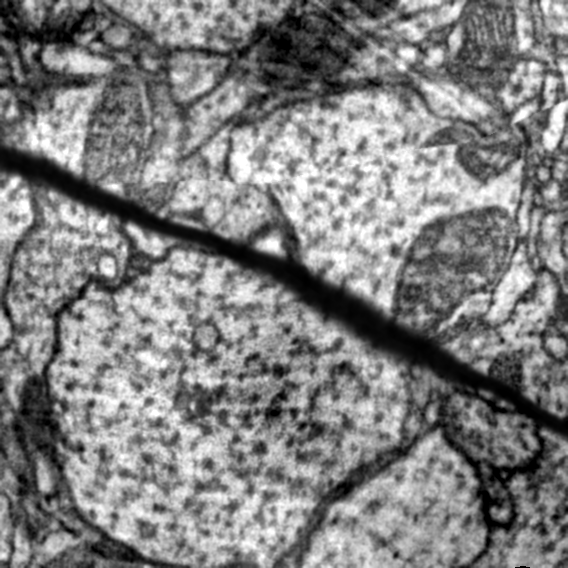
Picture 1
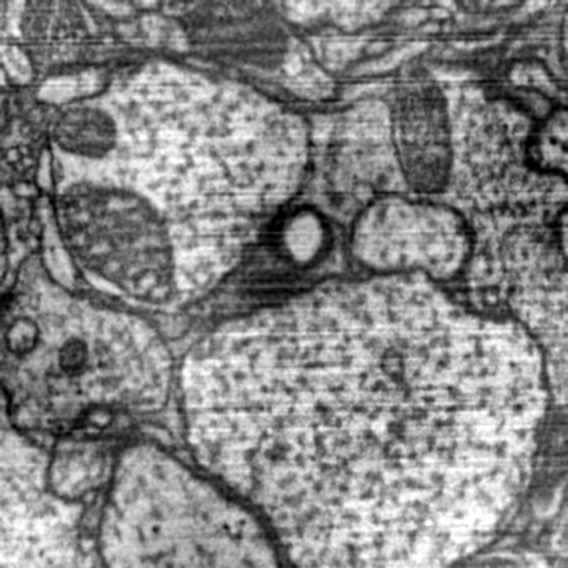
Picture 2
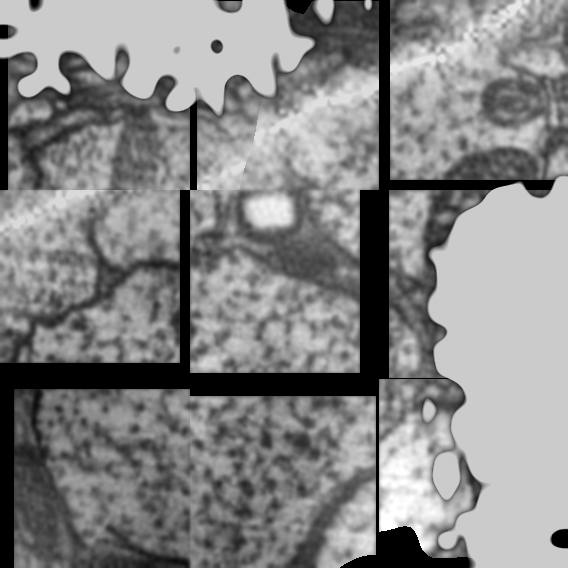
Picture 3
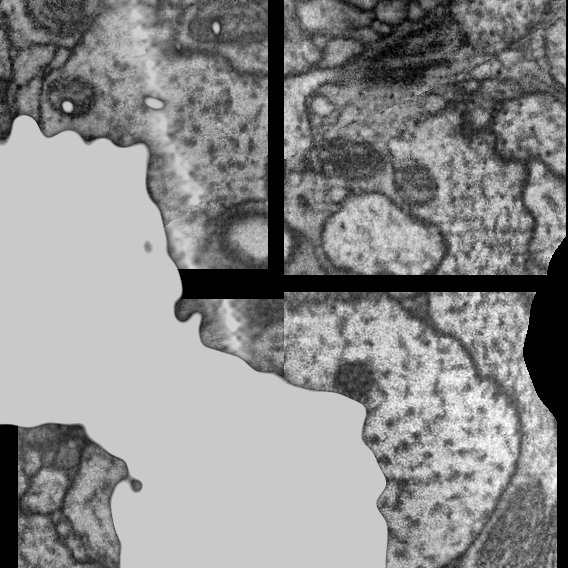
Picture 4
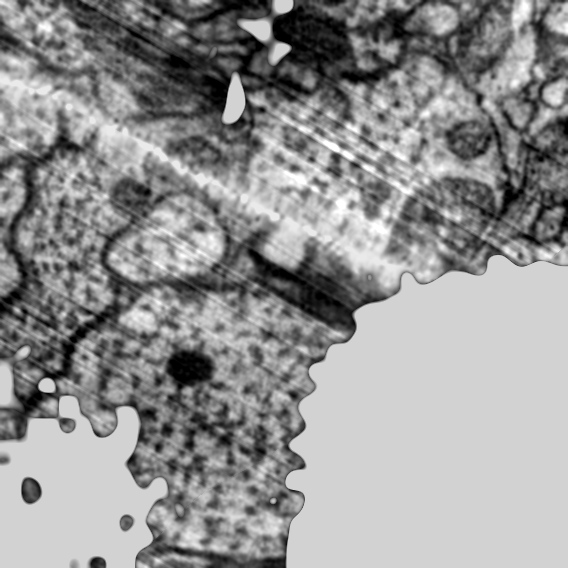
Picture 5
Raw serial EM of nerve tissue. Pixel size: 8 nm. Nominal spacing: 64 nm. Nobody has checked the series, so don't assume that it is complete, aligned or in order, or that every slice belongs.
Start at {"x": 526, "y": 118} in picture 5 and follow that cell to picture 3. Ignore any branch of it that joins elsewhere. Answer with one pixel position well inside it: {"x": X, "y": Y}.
{"x": 544, "y": 63}

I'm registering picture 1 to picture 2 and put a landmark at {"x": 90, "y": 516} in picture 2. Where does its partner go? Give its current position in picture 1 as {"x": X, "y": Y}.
{"x": 506, "y": 491}

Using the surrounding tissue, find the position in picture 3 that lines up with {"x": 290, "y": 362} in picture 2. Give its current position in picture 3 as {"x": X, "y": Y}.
{"x": 274, "y": 337}

